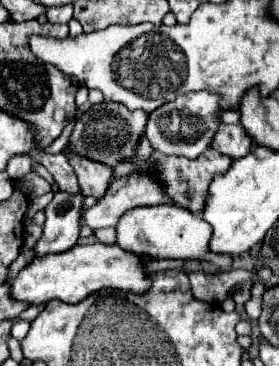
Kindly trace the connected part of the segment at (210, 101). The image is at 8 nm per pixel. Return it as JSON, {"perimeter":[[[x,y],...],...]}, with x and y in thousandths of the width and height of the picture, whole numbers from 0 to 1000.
{"perimeter":[[[746,249],[659,254],[631,276],[588,281],[559,303],[545,303],[530,314],[530,336],[523,336],[516,363],[523,363],[523,374],[538,380],[538,391],[545,391],[545,402],[559,413],[581,413],[581,418],[602,418],[602,423],[659,423],[674,434],[703,434],[710,423],[724,423],[753,402],[767,358],[789,342],[781,309],[789,309],[781,260],[746,254]]]}

